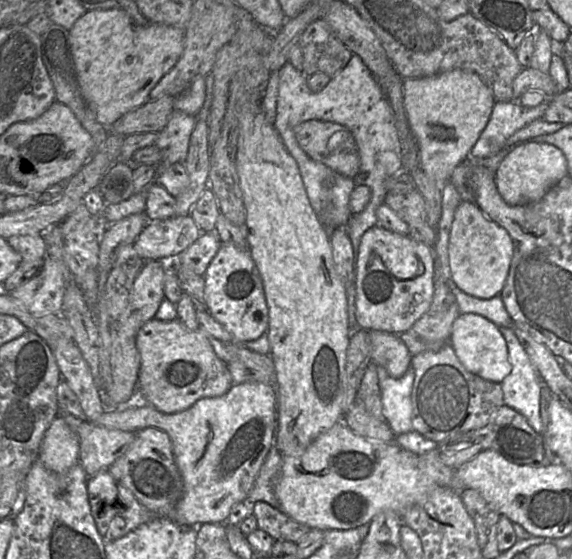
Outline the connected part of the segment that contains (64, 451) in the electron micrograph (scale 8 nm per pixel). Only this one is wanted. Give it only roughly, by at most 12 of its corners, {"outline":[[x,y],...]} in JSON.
{"outline":[[61,417],[44,433],[37,459],[52,472],[79,458],[79,437]]}

